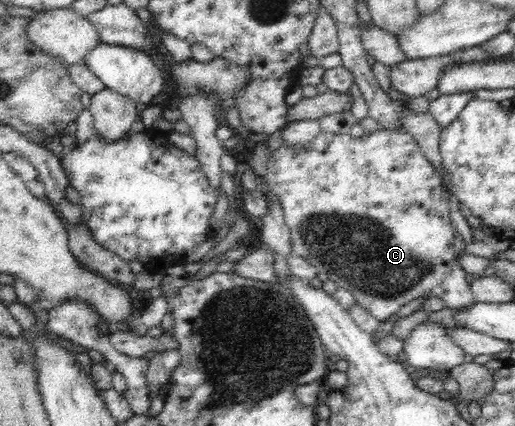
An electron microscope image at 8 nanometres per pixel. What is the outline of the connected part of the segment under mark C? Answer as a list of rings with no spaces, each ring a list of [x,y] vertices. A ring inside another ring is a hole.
[[[379,128],[378,130],[364,134],[361,137],[352,137],[350,133],[331,134],[328,132],[319,132],[311,144],[305,146],[291,146],[282,143],[277,150],[273,150],[267,159],[267,176],[266,184],[270,191],[280,200],[284,221],[291,229],[291,247],[292,255],[308,259],[318,272],[328,274],[333,282],[339,287],[353,291],[353,296],[360,306],[369,311],[373,317],[379,322],[385,321],[393,313],[399,311],[404,304],[429,294],[445,301],[446,307],[451,310],[463,310],[469,308],[473,302],[476,302],[470,285],[465,279],[465,271],[461,268],[456,258],[456,251],[453,246],[455,238],[455,229],[451,225],[449,217],[449,203],[444,198],[444,185],[442,177],[434,166],[427,160],[421,152],[420,146],[417,144],[414,136],[411,136],[405,130],[399,132],[389,132],[388,130]]]

